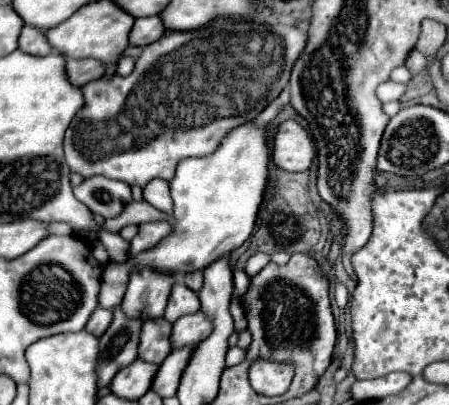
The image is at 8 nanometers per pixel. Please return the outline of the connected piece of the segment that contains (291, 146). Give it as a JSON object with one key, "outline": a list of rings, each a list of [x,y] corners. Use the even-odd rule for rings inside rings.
{"outline":[[[283,121],[273,137],[273,163],[283,171],[307,171],[313,161],[313,143],[297,121]]]}

